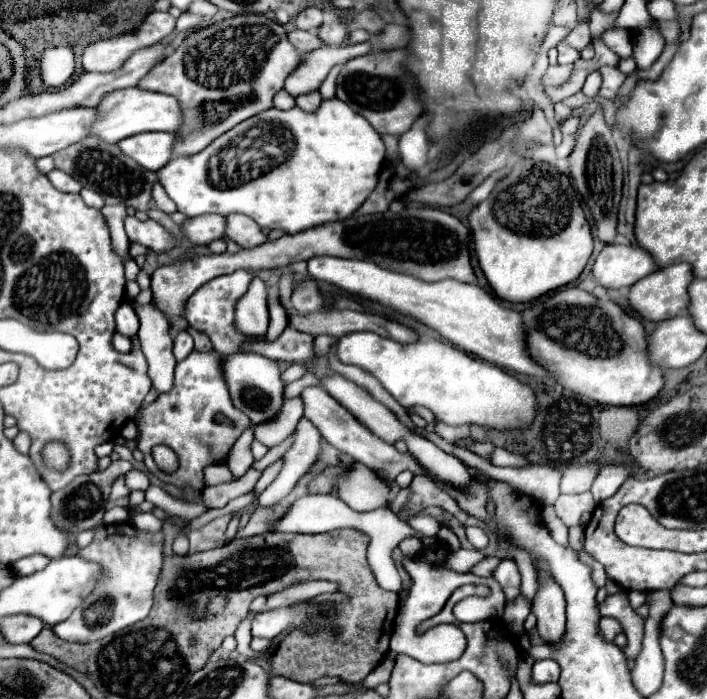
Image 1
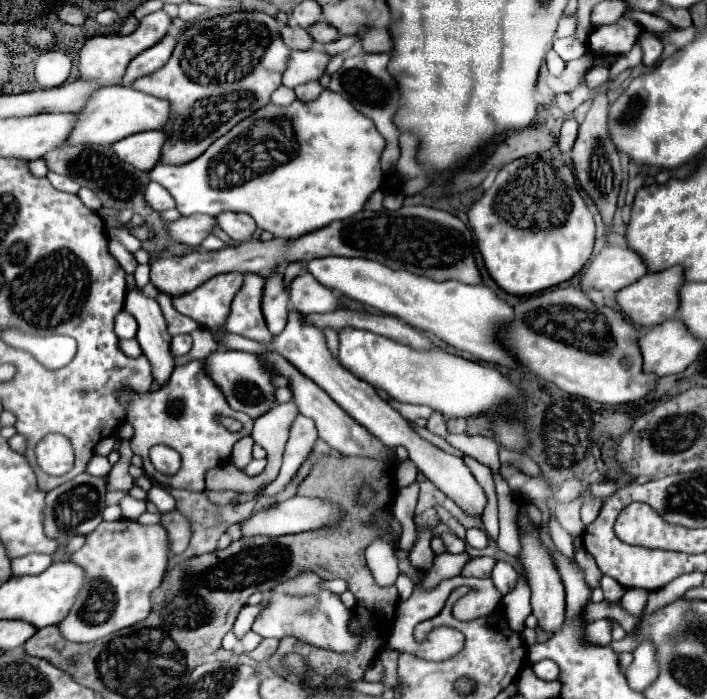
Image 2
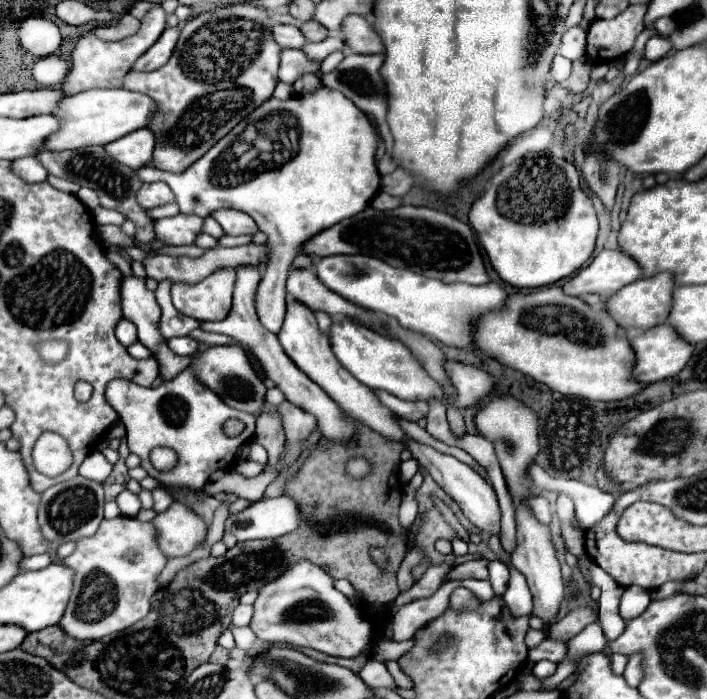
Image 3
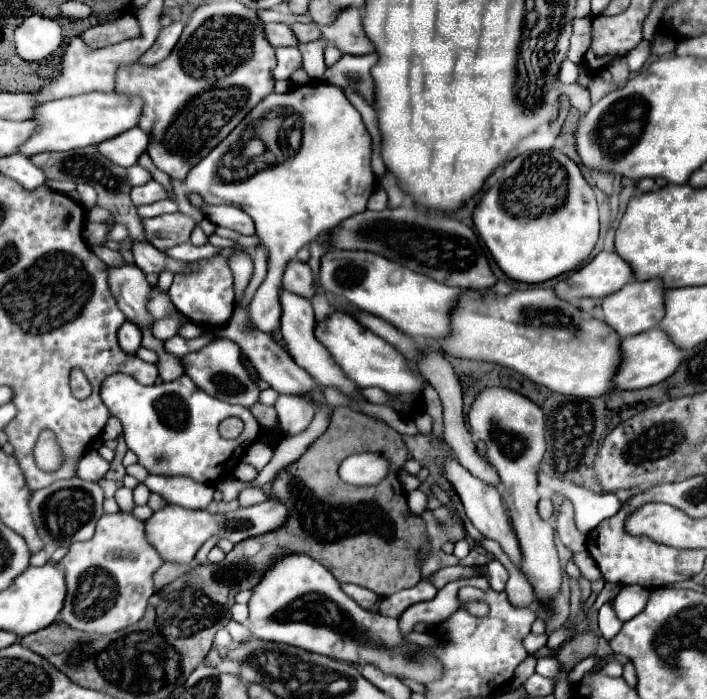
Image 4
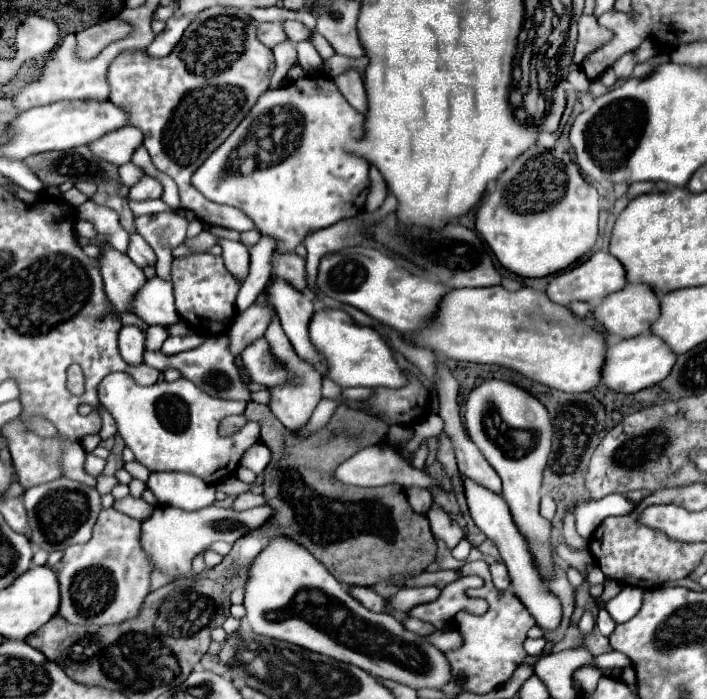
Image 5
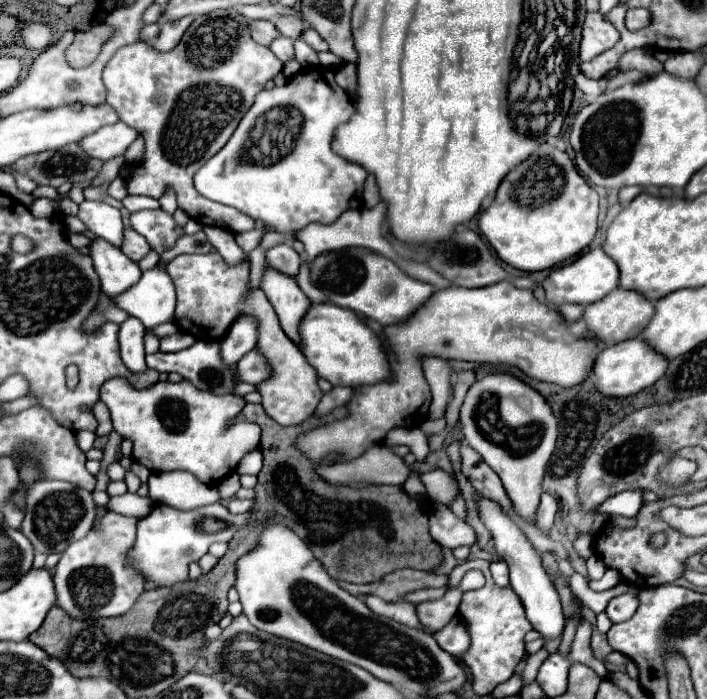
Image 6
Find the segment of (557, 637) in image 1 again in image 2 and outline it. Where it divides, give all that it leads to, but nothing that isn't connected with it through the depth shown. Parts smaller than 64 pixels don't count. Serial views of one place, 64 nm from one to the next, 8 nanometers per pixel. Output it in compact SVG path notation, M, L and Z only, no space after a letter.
M526 530L520 534L522 542L522 556L518 558L518 564L528 572L528 584L532 590L532 614L538 618L538 626L550 634L556 634L564 624L564 586L556 572L554 560L550 552L540 544L534 530Z

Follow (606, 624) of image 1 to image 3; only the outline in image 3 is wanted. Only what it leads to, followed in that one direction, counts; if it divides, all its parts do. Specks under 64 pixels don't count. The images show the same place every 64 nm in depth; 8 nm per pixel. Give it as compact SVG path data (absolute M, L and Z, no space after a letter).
M600 622L588 624L580 634L576 634L570 642L568 642L568 658L576 660L584 654L592 654L592 652L600 652L604 650L608 644Z

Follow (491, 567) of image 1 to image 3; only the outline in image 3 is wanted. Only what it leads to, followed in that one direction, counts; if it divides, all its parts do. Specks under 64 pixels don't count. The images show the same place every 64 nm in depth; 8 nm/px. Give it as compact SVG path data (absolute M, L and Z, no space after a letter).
M486 558L480 560L470 560L464 564L454 566L454 570L450 572L450 576L446 580L454 580L454 578L488 578L488 562Z

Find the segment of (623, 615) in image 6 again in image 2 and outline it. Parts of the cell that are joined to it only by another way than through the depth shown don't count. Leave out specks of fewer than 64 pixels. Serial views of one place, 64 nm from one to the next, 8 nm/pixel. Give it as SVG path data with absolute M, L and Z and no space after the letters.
M630 588L626 590L626 594L622 596L622 606L626 612L634 614L634 616L640 616L644 606L646 606L646 600L648 600L648 592L646 590L640 590L640 588Z

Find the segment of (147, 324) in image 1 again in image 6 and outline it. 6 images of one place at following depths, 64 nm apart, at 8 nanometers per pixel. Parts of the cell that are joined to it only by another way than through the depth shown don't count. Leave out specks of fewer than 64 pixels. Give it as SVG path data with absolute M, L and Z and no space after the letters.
M96 238L90 244L90 250L94 268L102 282L102 292L108 298L116 298L140 280L142 270L138 264L134 264L128 256L124 256L124 252L120 252L120 248L112 246L110 242Z

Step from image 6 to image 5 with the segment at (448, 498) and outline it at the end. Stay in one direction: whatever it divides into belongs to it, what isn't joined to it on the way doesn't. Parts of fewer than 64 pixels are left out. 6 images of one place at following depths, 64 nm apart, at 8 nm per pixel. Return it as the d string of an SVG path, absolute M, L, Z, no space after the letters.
M372 446L372 448L364 448L360 452L356 452L354 456L350 456L348 460L344 460L338 468L336 468L336 478L344 484L352 484L352 486L384 486L384 484L400 484L404 488L410 486L422 486L422 488L430 488L434 486L434 480L422 472L422 470L414 470L404 458L400 458L390 446Z

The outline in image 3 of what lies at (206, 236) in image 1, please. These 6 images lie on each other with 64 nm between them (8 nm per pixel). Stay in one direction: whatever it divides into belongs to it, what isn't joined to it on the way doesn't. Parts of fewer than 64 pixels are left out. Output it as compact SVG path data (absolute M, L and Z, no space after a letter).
M178 214L174 218L156 220L154 226L156 226L158 240L164 240L164 242L174 244L174 246L182 246L182 244L194 244L198 234L202 232L204 218Z

